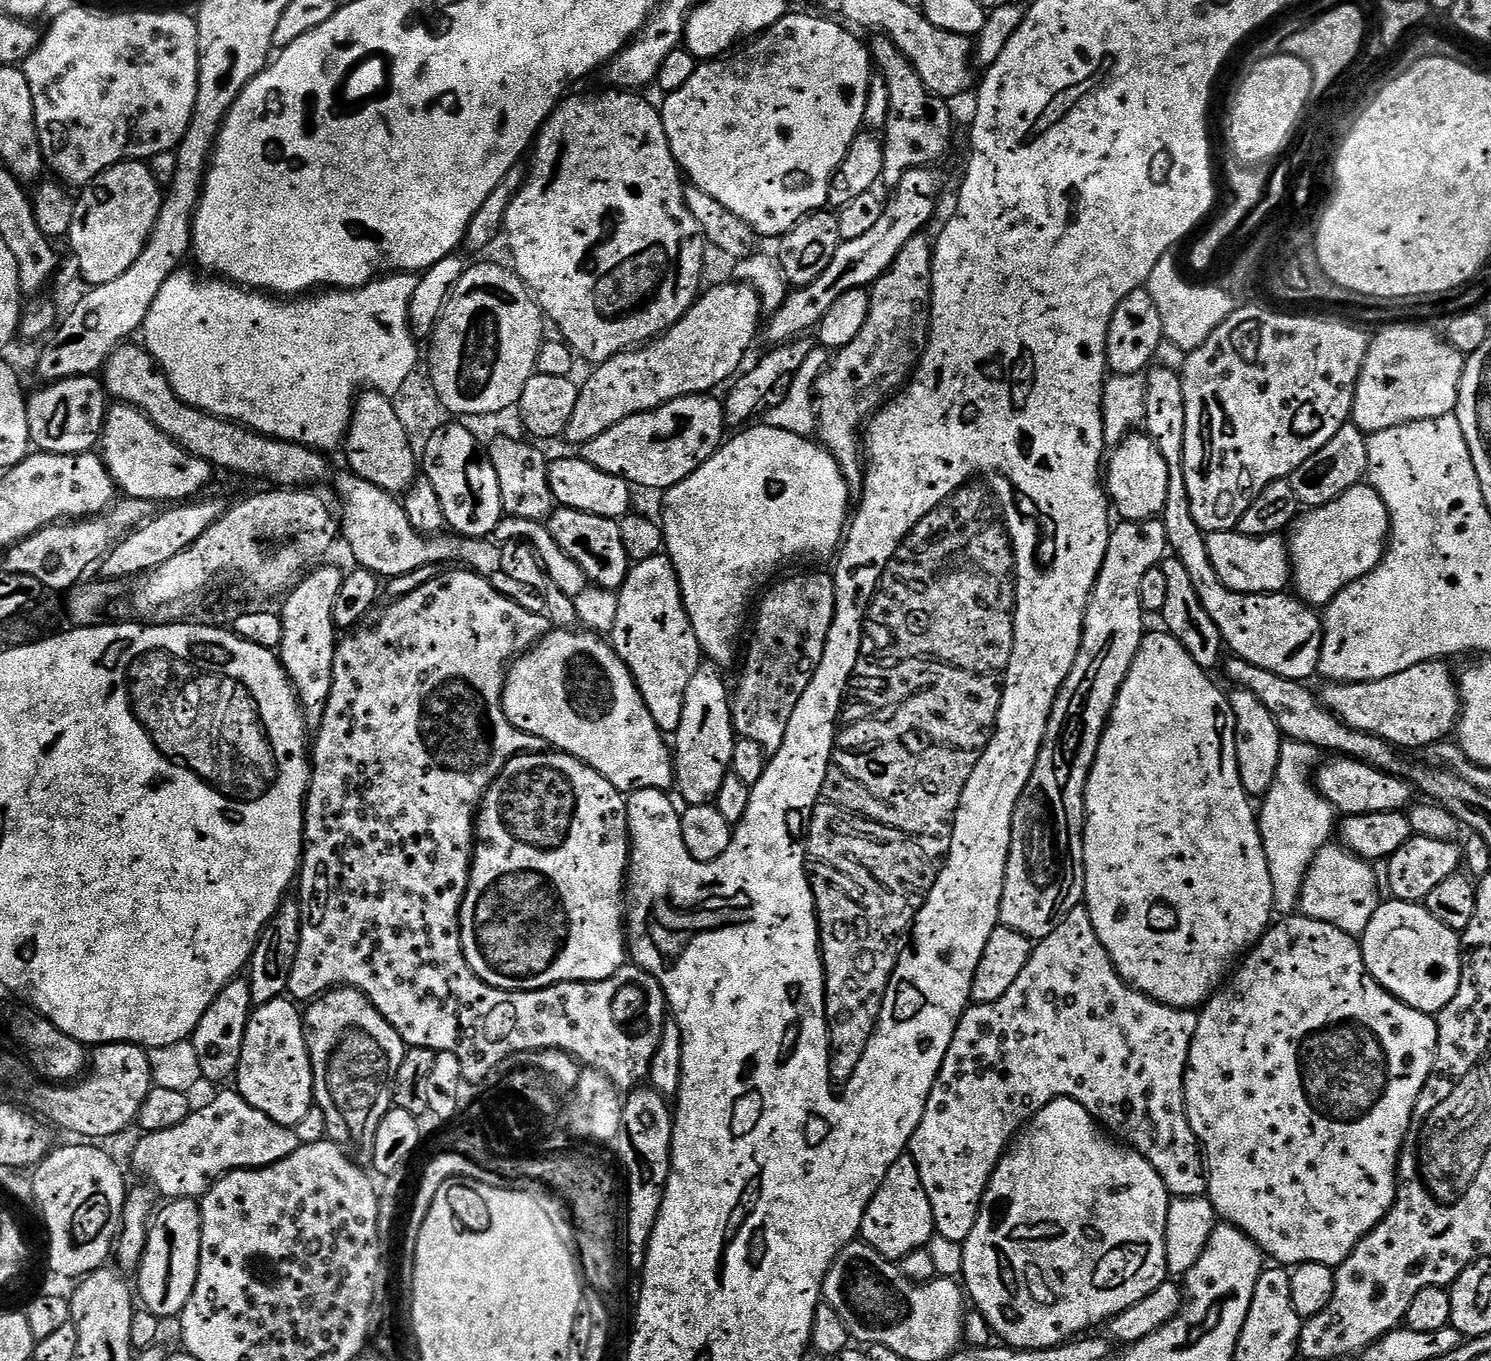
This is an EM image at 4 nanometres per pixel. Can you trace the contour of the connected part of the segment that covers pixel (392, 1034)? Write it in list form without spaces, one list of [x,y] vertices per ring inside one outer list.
[[[338,987],[333,988],[324,993],[322,996],[317,996],[303,1009],[304,1018],[304,1037],[306,1038],[306,1046],[310,1054],[310,1062],[312,1063],[312,1091],[314,1093],[314,1104],[324,1115],[324,1128],[327,1139],[333,1140],[339,1148],[348,1153],[353,1158],[367,1157],[371,1153],[374,1146],[374,1138],[378,1134],[378,1126],[382,1122],[384,1115],[393,1108],[392,1102],[392,1087],[396,1081],[398,1074],[398,1066],[402,1066],[402,1058],[406,1051],[404,1039],[398,1034],[398,1030],[394,1030],[394,1026],[390,1026],[390,1022],[386,1022],[386,1018],[382,1018],[382,1014],[378,1014],[378,1010],[373,1004],[364,997],[357,988]]]

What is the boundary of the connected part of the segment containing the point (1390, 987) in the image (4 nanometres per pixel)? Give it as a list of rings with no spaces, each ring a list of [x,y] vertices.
[[[1395,898],[1385,899],[1377,906],[1374,916],[1370,918],[1359,946],[1364,955],[1368,973],[1390,995],[1397,996],[1401,1002],[1414,1010],[1438,1014],[1448,1005],[1450,998],[1458,994],[1462,955],[1460,936],[1454,930],[1450,930],[1450,926],[1438,922],[1438,918],[1434,918],[1434,914],[1430,914],[1430,910],[1423,903]]]

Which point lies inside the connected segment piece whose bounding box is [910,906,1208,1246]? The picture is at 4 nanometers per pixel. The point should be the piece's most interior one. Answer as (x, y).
(1070, 1026)

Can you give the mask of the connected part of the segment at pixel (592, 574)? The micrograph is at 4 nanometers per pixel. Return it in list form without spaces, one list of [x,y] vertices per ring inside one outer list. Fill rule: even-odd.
[[[557,507],[546,521],[548,533],[558,542],[565,554],[586,574],[589,585],[597,588],[619,590],[628,577],[630,561],[626,546],[622,546],[622,530],[619,523],[598,514],[586,514],[582,510]]]

